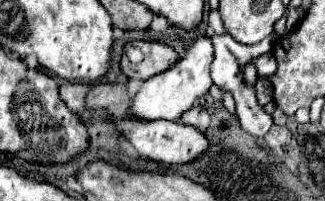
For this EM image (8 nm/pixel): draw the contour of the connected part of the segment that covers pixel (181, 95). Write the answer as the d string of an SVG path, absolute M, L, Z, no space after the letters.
M199 35L193 41L187 43L185 53L181 55L181 61L173 65L173 69L165 69L165 73L157 73L157 77L151 77L143 83L143 87L133 97L131 113L139 119L169 119L177 121L187 109L195 105L195 101L205 95L211 87L209 77L209 65L213 61L213 43L209 35Z

